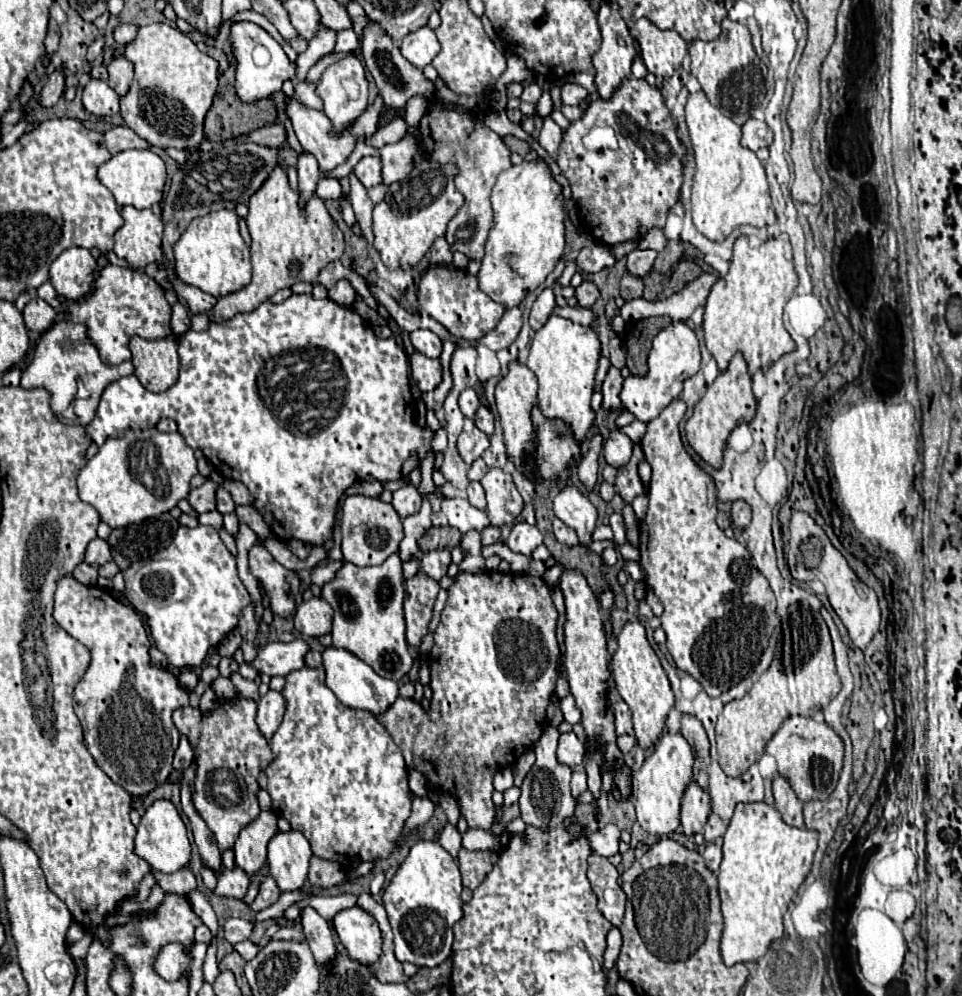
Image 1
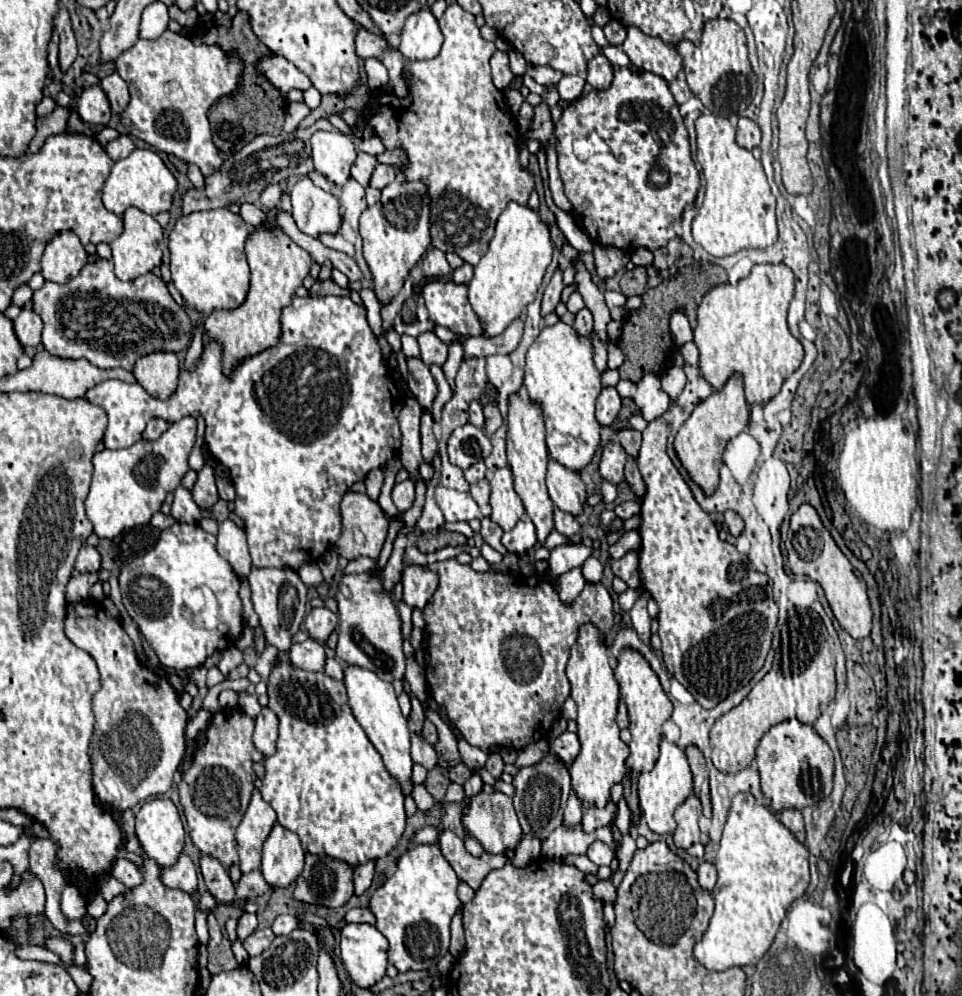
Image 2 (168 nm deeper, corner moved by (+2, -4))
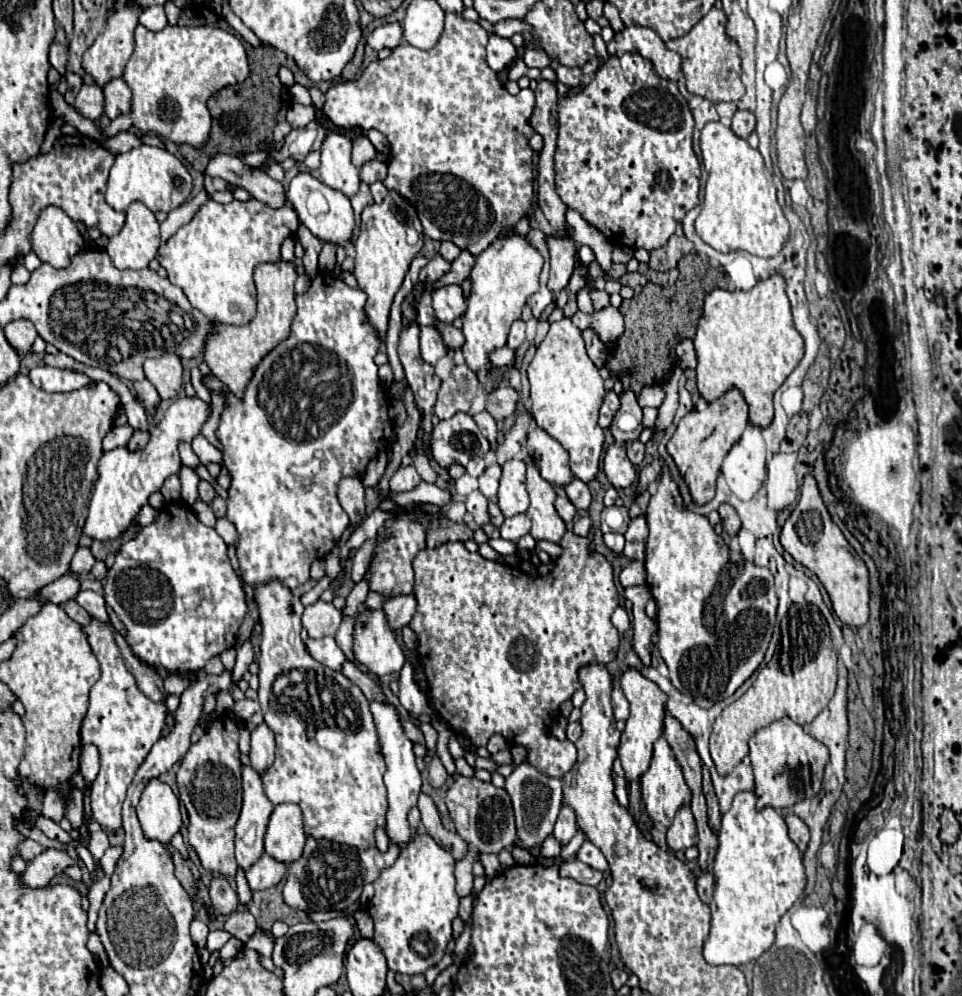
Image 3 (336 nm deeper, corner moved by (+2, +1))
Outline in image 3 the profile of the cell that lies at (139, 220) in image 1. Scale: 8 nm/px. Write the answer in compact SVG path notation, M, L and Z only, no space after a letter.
M132 202L124 228L110 238L106 250L118 270L140 270L148 268L160 242L160 224L154 214L142 202Z

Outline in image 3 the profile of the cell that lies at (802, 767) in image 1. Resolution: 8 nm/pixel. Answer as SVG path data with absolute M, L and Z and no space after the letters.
M784 716L754 734L754 738L750 740L750 760L754 770L754 792L758 798L758 806L792 808L796 802L812 798L820 792L824 766L828 762L828 748L806 734L800 724Z

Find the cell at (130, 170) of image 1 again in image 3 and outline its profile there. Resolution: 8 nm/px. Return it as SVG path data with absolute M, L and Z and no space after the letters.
M138 146L116 156L106 186L106 202L114 210L126 210L132 202L146 204L152 212L170 212L184 204L192 192L192 176L186 166L164 148Z

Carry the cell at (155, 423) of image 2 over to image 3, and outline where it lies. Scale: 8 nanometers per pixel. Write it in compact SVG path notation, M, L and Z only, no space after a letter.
M134 430L132 438L130 438L130 442L128 442L128 450L130 450L130 452L142 450L142 448L146 446L148 438L150 438L150 434L148 434L148 432L142 432L142 430Z

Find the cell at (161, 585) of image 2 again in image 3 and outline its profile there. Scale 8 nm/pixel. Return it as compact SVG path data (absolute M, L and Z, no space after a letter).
M180 502L164 504L150 526L122 544L114 566L106 574L104 598L106 606L112 608L124 624L126 640L136 658L148 666L184 676L204 670L212 656L234 646L236 632L248 612L246 594L226 556L226 542L214 528L204 526L196 514Z

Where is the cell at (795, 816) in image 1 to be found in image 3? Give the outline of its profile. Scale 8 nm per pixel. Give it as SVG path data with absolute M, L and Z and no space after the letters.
M794 814L786 816L786 826L788 826L788 836L790 840L798 846L800 852L806 852L806 846L808 846L808 840L810 840L810 832L808 832L808 826Z

